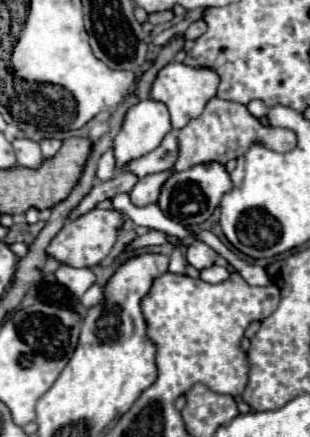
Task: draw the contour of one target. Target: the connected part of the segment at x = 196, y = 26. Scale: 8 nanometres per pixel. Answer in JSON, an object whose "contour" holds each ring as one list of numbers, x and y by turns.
{"contour":[[200,19,200,21,196,21,196,23,192,23,184,33,182,33,182,39,198,39,202,33,206,31,206,23]]}

